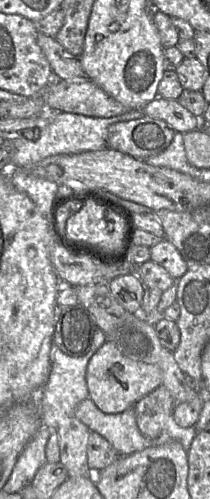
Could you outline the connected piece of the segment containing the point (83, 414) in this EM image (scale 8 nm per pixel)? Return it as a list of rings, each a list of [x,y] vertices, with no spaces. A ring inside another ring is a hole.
[[[90,397],[81,401],[74,417],[107,440],[119,455],[130,455],[165,443],[170,437],[161,433],[157,438],[146,438],[140,432],[133,409],[121,413],[102,412]]]

